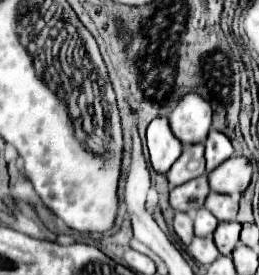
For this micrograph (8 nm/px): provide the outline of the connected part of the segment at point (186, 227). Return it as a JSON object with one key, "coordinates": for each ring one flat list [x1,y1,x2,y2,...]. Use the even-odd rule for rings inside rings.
{"coordinates":[[175,213,173,219,173,229,179,235,179,239,183,241,183,245,189,245,193,239,193,219,187,213]]}

